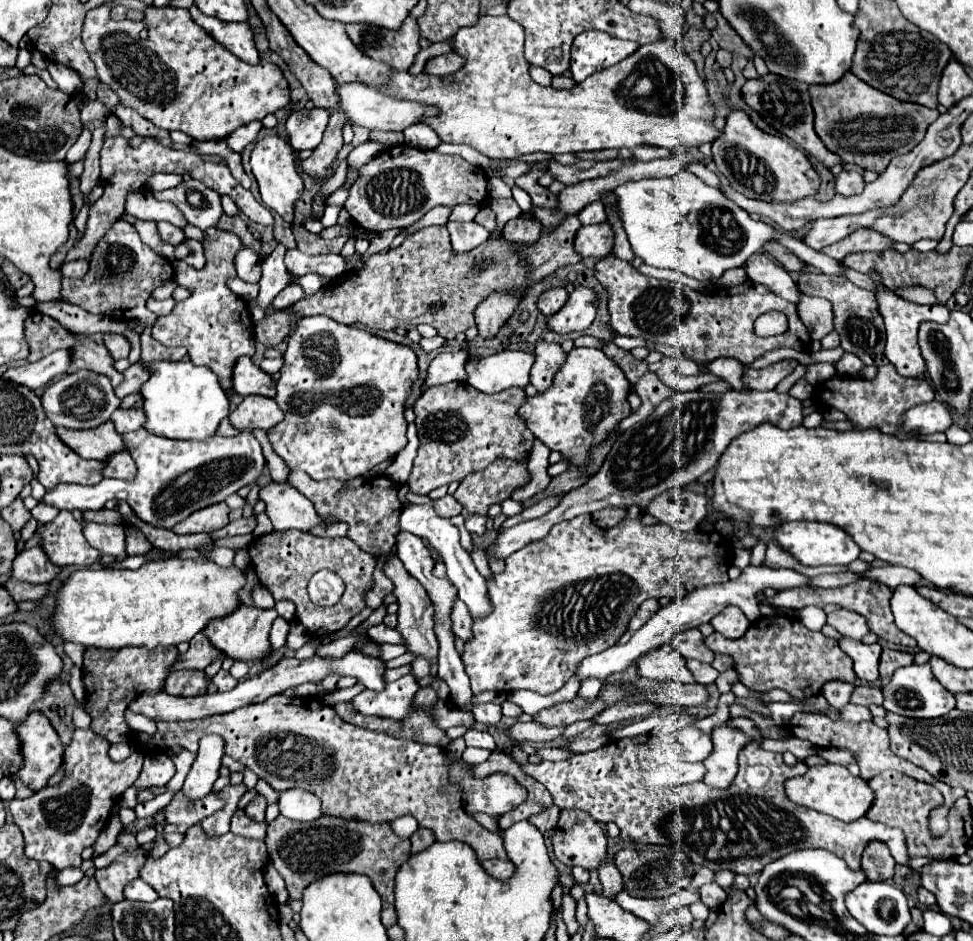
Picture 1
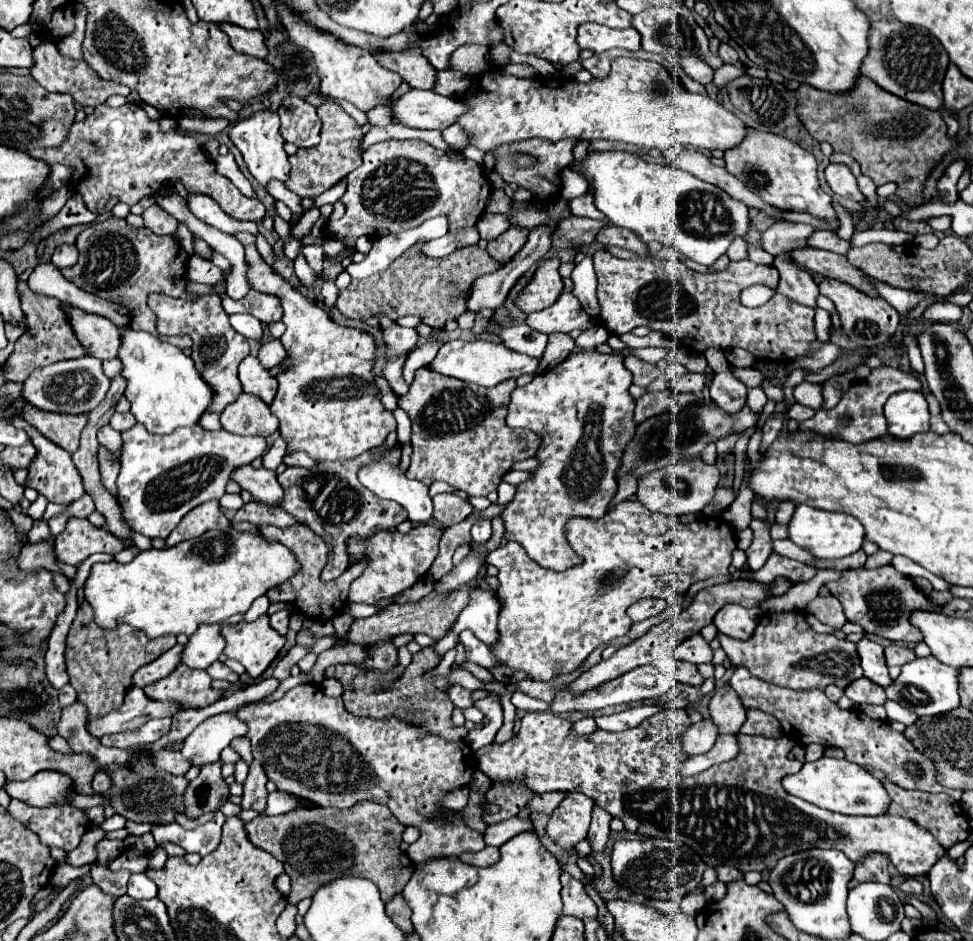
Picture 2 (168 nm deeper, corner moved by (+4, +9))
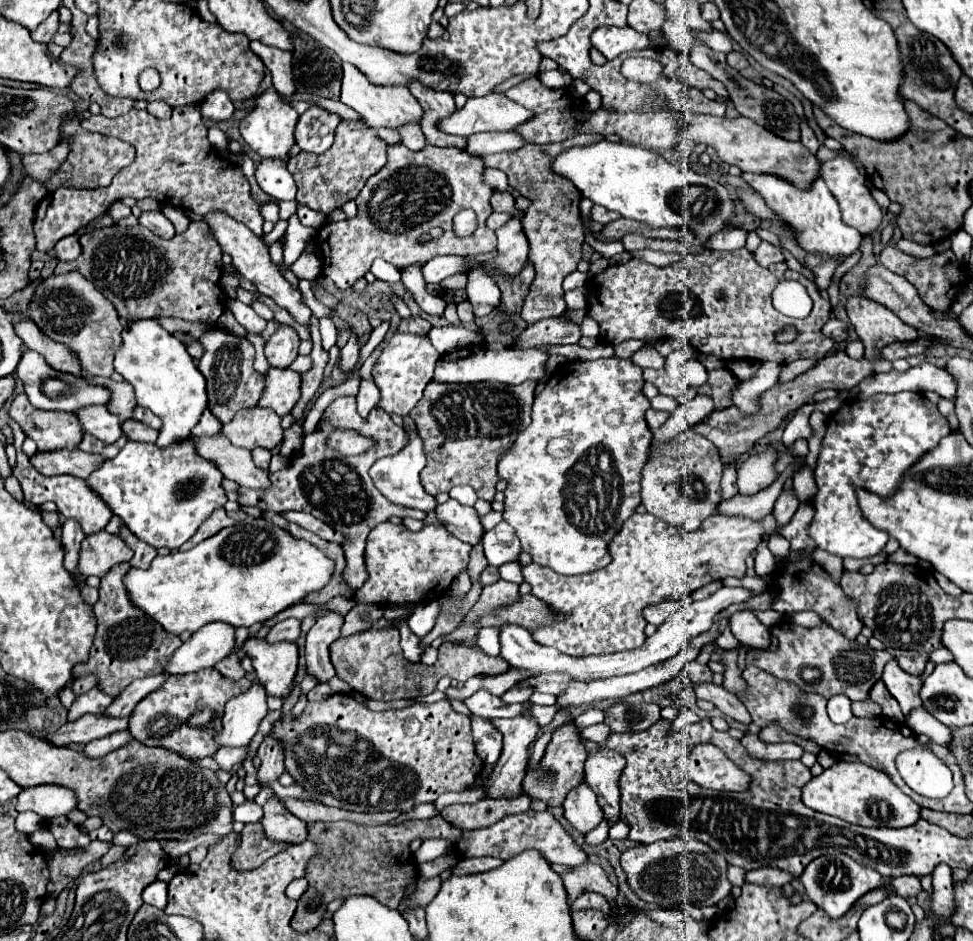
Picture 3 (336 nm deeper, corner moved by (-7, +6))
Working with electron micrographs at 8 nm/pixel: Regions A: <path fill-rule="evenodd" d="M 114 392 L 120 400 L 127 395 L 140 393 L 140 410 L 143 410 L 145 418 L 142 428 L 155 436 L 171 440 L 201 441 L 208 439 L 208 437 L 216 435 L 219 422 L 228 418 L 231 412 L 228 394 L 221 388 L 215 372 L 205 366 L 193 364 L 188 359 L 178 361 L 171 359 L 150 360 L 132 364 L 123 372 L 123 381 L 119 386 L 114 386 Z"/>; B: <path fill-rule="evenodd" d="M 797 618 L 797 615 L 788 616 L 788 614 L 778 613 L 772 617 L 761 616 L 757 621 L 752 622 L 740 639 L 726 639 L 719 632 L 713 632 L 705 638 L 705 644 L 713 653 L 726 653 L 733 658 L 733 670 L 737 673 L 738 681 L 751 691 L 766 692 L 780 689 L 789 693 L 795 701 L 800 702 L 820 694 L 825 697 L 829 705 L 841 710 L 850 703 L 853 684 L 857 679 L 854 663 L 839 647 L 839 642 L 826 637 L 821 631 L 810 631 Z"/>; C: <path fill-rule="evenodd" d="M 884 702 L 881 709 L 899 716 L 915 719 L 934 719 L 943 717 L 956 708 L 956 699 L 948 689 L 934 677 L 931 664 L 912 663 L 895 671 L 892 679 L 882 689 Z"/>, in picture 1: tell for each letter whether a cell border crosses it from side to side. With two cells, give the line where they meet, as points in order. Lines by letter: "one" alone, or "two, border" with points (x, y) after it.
A: two, border (143, 362), (142, 365), (147, 371), (147, 377), (140, 385), (138, 392)
B: two, border (852, 684), (838, 680), (828, 681), (821, 688), (820, 693)
C: one

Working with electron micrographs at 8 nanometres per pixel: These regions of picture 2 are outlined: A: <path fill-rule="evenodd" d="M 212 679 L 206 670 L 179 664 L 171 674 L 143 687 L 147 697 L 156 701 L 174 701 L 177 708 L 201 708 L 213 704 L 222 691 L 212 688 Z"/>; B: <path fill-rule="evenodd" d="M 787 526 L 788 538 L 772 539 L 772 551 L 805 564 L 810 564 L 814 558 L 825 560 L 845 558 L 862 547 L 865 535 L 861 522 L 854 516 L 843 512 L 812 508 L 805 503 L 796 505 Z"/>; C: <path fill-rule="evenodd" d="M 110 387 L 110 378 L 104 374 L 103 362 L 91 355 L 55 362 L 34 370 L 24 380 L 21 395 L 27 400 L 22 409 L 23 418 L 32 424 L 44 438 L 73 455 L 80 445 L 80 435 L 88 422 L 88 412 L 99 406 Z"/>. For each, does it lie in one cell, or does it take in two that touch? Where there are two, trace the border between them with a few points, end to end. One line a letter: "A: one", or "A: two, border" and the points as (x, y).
A: one
B: two, border (787, 538), (806, 549), (815, 557)
C: two, border (28, 403), (45, 411), (87, 414)

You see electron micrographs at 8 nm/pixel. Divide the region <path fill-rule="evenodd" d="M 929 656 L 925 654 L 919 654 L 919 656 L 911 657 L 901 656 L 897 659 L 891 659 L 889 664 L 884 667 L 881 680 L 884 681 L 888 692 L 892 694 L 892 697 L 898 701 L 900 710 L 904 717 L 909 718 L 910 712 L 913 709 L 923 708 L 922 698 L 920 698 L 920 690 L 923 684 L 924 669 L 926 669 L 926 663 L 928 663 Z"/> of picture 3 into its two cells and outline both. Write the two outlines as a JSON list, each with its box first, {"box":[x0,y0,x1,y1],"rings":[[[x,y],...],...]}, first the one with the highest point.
[{"box":[895,654,929,677],"rings":[[[919,654],[919,656],[911,657],[901,656],[895,659],[900,665],[901,669],[909,673],[910,675],[915,675],[917,677],[922,677],[924,669],[926,669],[926,663],[928,663],[929,656],[925,654]]]},{"box":[881,659,923,718],"rings":[[[891,659],[884,667],[881,680],[884,681],[888,692],[898,701],[904,717],[909,718],[913,709],[923,708],[920,690],[923,677],[910,675],[902,670],[895,659]]]}]

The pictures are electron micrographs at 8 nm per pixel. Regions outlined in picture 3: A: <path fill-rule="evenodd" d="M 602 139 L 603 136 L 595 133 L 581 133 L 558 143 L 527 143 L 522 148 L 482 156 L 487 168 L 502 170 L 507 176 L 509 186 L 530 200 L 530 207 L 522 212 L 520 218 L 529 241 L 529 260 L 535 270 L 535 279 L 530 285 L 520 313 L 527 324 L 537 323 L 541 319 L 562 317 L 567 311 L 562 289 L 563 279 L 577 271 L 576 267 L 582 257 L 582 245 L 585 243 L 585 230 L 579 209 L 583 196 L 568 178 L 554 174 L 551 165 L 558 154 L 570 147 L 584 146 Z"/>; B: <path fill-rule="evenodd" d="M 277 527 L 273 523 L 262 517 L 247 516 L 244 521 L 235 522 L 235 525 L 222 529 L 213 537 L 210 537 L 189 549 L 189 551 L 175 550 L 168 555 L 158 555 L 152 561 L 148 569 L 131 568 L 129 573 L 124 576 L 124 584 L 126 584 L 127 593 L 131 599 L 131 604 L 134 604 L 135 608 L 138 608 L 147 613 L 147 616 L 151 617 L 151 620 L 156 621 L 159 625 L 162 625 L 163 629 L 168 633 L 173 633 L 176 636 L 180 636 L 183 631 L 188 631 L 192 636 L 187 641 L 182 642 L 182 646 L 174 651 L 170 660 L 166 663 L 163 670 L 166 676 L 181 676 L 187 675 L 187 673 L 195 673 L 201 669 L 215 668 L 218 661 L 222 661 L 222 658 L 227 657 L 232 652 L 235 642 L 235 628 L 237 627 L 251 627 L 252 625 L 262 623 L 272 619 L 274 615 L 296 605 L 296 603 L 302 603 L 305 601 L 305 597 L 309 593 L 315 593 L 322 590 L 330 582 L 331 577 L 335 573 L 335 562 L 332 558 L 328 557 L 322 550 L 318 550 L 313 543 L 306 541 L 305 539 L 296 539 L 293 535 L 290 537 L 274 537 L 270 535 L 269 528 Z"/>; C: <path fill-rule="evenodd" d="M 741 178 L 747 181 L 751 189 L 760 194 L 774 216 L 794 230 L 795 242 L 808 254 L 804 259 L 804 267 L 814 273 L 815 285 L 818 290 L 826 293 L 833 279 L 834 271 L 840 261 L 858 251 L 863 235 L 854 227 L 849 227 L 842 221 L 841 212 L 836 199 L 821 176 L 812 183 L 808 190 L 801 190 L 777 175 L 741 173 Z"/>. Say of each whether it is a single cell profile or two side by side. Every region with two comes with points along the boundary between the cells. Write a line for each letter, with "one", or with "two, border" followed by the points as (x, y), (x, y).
A: one
B: two, border (234, 628), (225, 622), (215, 621), (191, 633)
C: two, border (808, 254), (824, 255), (838, 261)

